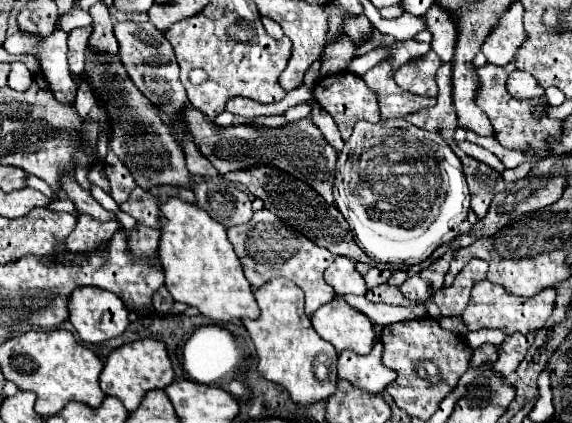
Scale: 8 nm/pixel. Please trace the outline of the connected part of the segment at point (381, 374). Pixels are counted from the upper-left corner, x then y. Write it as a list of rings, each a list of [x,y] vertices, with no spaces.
[[[377,337],[369,355],[357,355],[353,351],[343,351],[339,355],[339,379],[347,379],[359,389],[381,393],[395,379],[395,371],[387,369],[381,361],[383,347]]]

